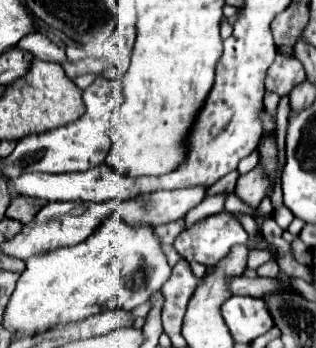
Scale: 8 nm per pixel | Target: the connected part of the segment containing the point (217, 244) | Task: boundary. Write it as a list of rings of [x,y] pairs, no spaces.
[[[220,212],[200,220],[194,228],[184,230],[176,238],[174,248],[188,262],[196,260],[200,264],[214,266],[238,244],[248,244],[246,230],[238,224],[238,220],[234,220],[234,216],[230,216],[230,212]]]

